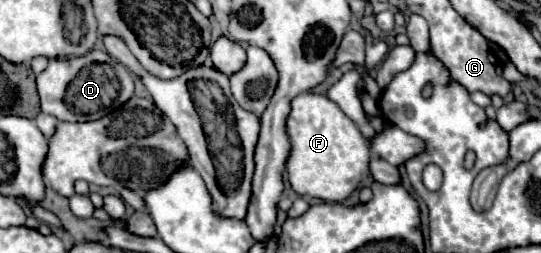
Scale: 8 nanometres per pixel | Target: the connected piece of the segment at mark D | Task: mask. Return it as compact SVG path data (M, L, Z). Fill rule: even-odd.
M96 49L82 55L82 57L74 57L74 59L50 59L46 71L42 71L36 77L36 83L38 83L40 101L42 101L42 111L48 115L54 115L58 121L94 121L94 119L100 119L100 117L108 115L110 111L118 109L120 105L124 105L134 93L134 79L128 73L128 69L124 69L124 65L114 61L108 53L96 51Z

